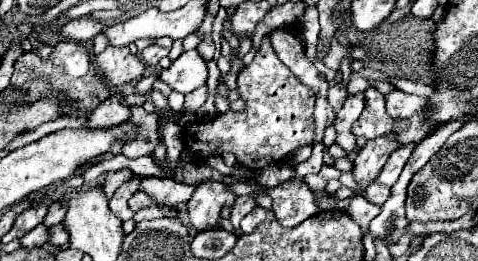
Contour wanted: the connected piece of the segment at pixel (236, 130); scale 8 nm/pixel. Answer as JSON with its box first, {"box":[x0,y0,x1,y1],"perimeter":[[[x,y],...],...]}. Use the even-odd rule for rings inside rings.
{"box":[157,35,315,171],"perimeter":[[[269,35],[263,37],[261,47],[257,49],[257,55],[251,65],[243,67],[243,71],[237,77],[237,91],[241,99],[245,101],[243,111],[229,109],[227,113],[219,113],[213,119],[197,119],[189,127],[183,129],[183,143],[187,147],[189,161],[183,161],[181,157],[175,163],[169,163],[167,159],[159,161],[157,165],[163,171],[179,171],[187,167],[189,163],[199,163],[197,159],[207,157],[219,157],[223,153],[233,153],[237,157],[237,163],[259,171],[267,165],[281,163],[291,151],[297,151],[303,145],[313,143],[313,107],[315,107],[315,91],[303,85],[275,55],[271,47]]]}

